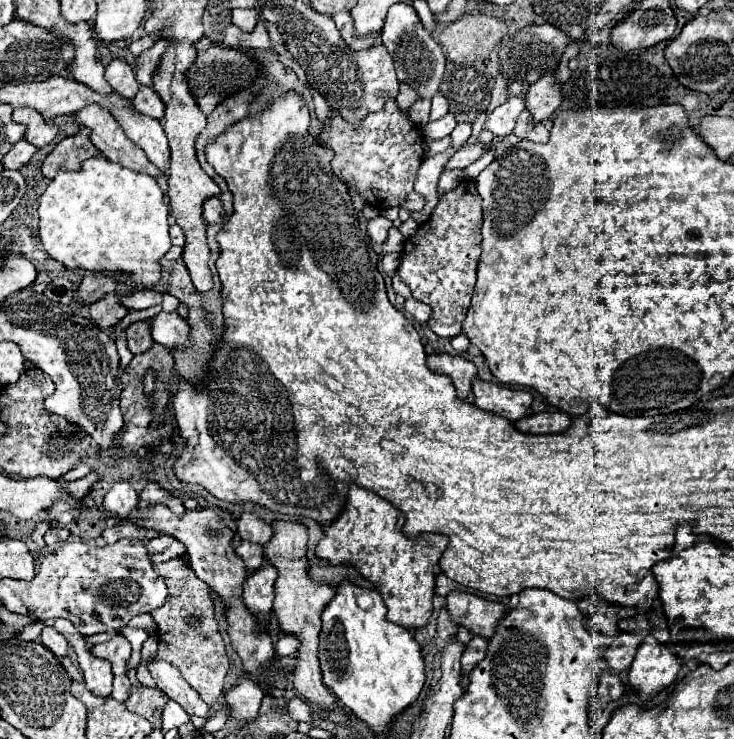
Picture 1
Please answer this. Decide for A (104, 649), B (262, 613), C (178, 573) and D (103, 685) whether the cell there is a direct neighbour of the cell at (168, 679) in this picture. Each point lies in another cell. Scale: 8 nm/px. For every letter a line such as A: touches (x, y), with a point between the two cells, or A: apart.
A: apart
B: apart
C: touches (185, 681)
D: apart

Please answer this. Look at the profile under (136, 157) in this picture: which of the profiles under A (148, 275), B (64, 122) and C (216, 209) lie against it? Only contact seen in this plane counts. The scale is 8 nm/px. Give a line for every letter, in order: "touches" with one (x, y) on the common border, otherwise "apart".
A: touches (126, 166)
B: touches (77, 122)
C: apart

